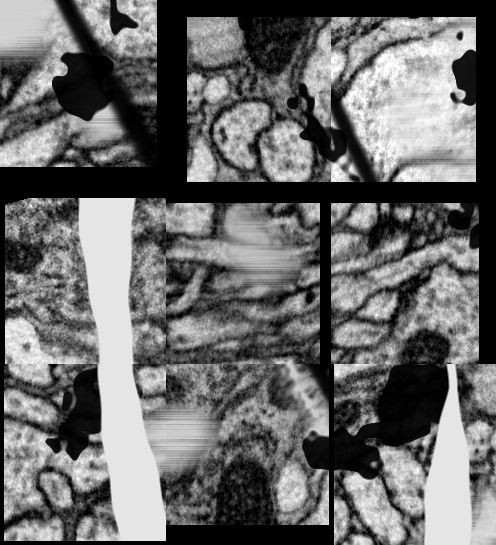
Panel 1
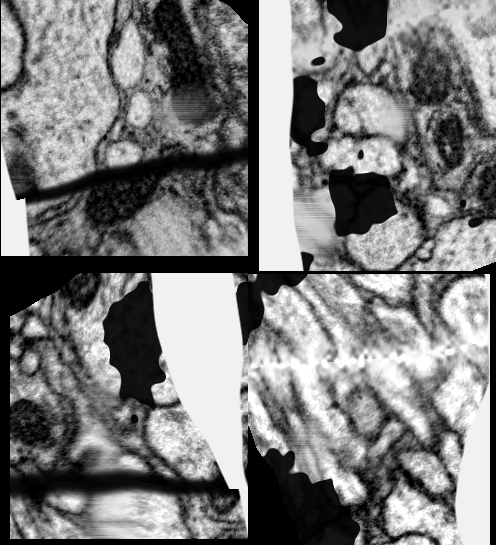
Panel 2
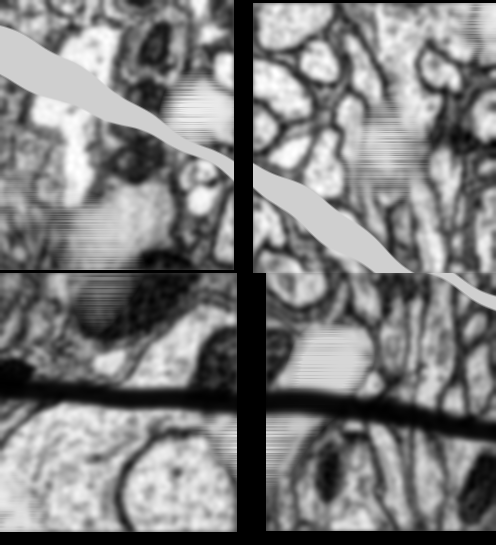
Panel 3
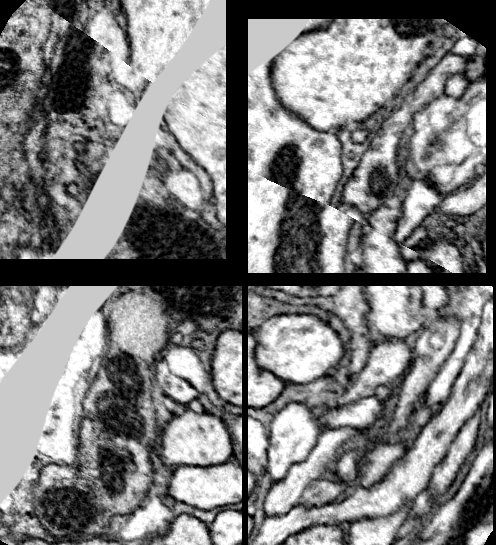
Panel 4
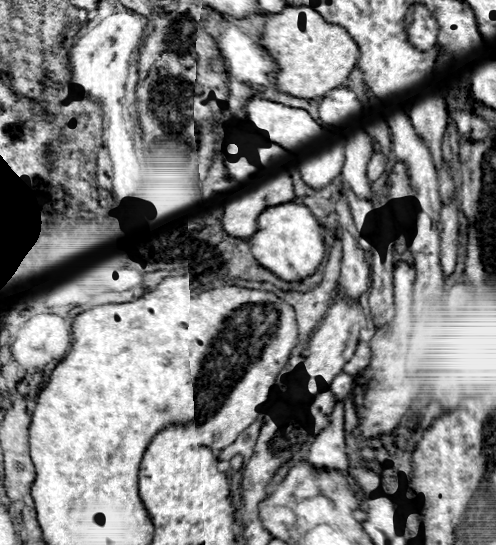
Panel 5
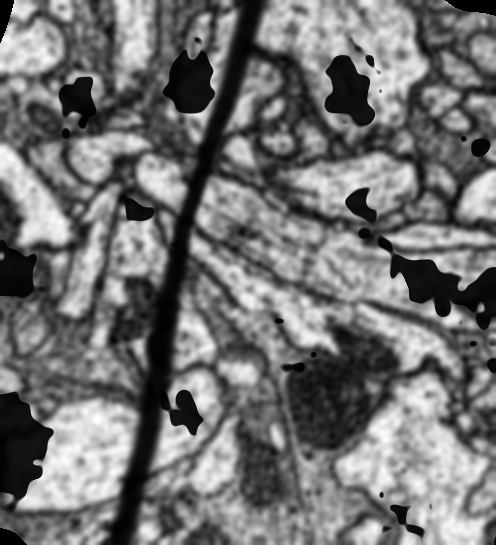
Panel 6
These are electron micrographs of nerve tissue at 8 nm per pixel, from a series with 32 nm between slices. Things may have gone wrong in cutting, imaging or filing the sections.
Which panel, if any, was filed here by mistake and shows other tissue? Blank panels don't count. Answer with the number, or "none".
6

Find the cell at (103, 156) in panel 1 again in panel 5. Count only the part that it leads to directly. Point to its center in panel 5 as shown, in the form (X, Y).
(326, 455)

